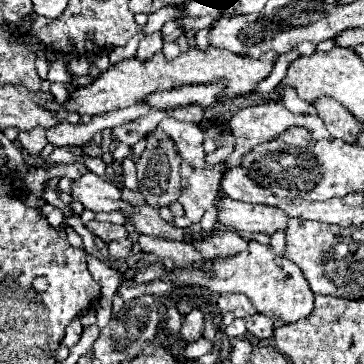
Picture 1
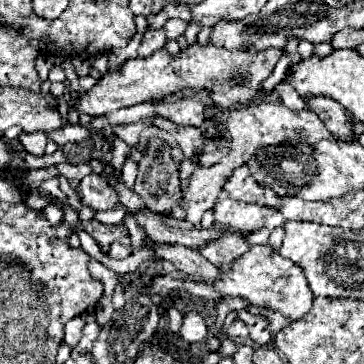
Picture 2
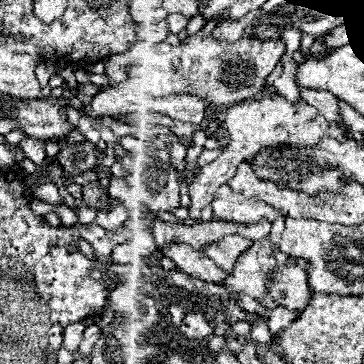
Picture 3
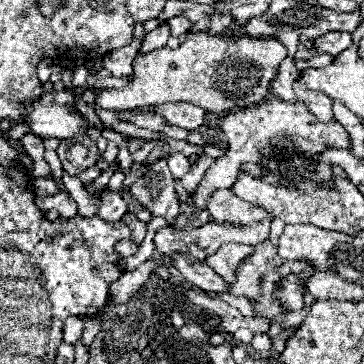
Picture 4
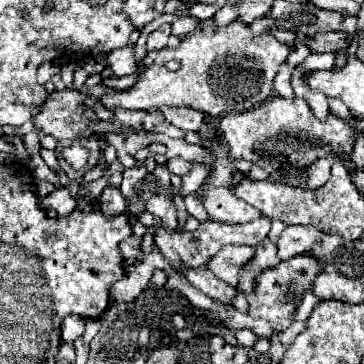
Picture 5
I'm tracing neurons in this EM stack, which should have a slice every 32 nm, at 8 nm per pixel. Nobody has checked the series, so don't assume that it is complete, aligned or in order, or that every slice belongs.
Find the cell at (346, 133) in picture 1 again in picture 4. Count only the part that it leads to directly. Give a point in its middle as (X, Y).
(319, 103)

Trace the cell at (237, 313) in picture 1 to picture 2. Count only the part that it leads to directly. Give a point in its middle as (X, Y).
(260, 331)

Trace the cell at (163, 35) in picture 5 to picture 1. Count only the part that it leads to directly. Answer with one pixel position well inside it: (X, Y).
(152, 43)

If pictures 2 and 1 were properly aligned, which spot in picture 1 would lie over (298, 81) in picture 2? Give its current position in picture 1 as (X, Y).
(298, 81)

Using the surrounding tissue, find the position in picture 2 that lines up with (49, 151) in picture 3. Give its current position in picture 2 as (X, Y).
(50, 146)

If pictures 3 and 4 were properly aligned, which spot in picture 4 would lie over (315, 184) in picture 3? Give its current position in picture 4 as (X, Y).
(314, 189)

